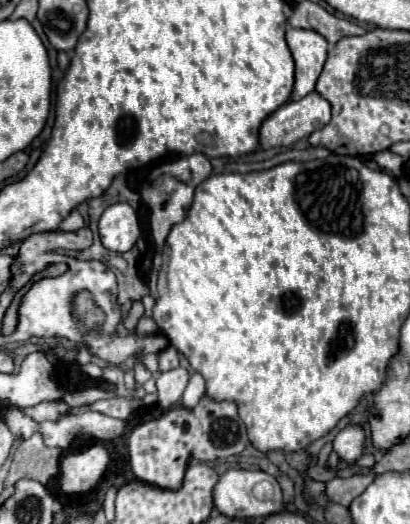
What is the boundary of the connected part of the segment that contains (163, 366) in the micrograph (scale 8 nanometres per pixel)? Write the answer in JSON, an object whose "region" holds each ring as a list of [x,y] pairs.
{"region":[[[165,350],[161,352],[159,356],[159,370],[161,372],[167,372],[167,370],[173,370],[179,366],[179,358],[177,358],[177,352],[175,350]]]}

